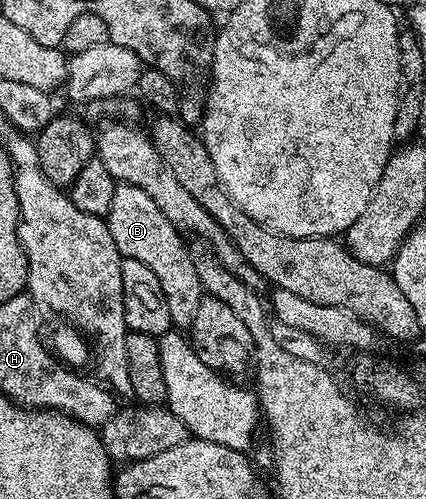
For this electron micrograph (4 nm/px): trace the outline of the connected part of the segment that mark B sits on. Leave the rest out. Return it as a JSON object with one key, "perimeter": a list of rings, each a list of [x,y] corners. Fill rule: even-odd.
{"perimeter":[[[123,182],[116,185],[106,223],[110,238],[114,238],[114,246],[118,246],[123,259],[137,260],[150,266],[150,271],[158,277],[162,286],[162,294],[166,294],[166,306],[170,306],[173,325],[180,330],[187,329],[200,305],[202,289],[198,270],[192,261],[193,253],[188,252],[184,245],[185,237],[180,229],[174,227],[170,218],[158,210],[158,206],[154,206],[154,198],[150,198],[150,194],[138,190],[138,186]]]}

